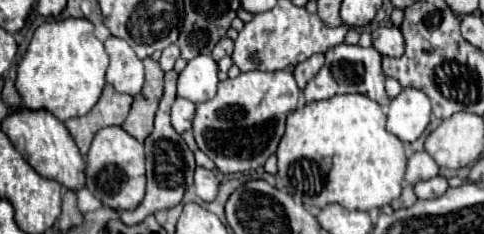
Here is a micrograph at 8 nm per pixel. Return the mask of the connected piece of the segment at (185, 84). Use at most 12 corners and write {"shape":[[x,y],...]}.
{"shape":[[192,58],[178,76],[178,96],[194,104],[214,98],[218,64]]}

